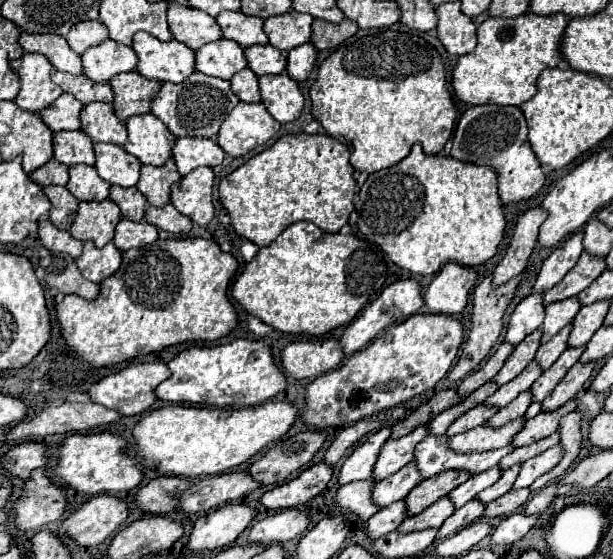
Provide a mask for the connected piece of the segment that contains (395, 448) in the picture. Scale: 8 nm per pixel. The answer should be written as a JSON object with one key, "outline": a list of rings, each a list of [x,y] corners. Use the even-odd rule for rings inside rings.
{"outline":[[[426,425],[426,427],[416,427],[410,435],[402,437],[402,439],[390,439],[380,451],[372,477],[376,481],[382,481],[388,475],[394,475],[396,471],[400,471],[404,465],[408,465],[414,459],[414,449],[416,449],[418,441],[422,441],[428,433],[430,433],[430,429]]]}

